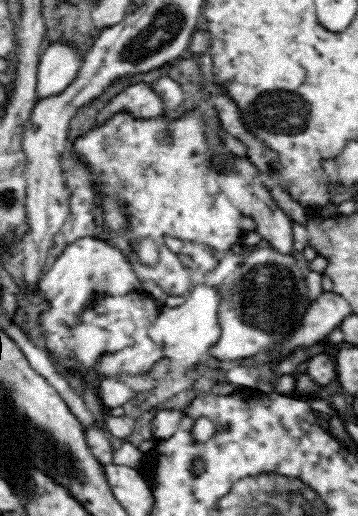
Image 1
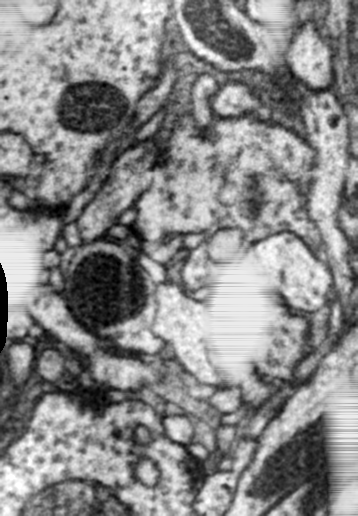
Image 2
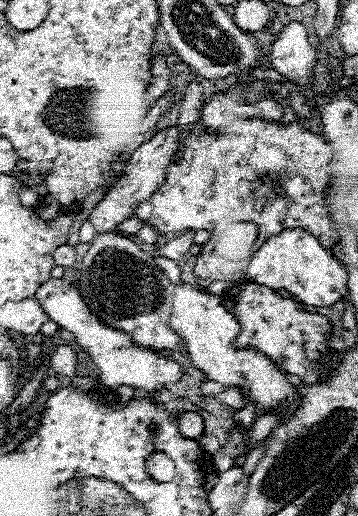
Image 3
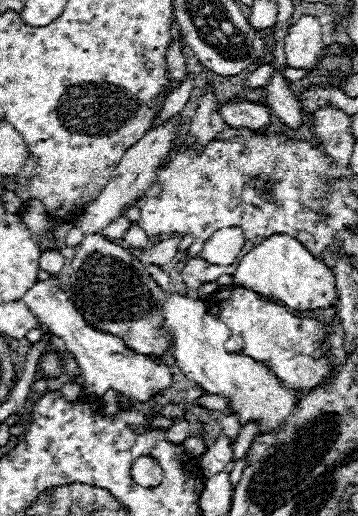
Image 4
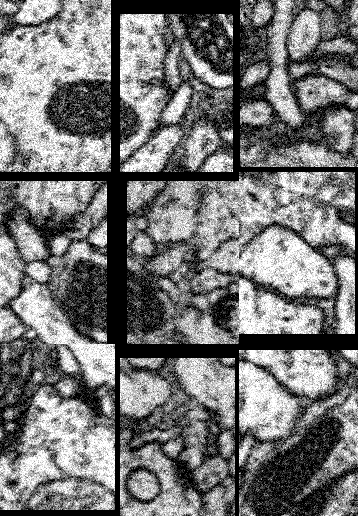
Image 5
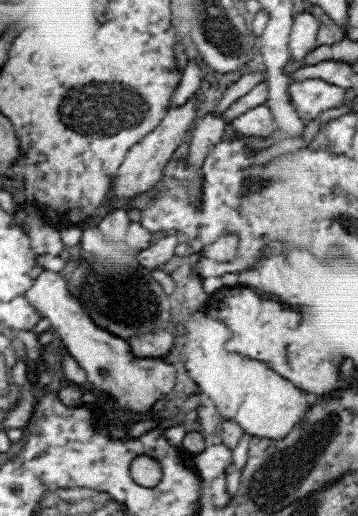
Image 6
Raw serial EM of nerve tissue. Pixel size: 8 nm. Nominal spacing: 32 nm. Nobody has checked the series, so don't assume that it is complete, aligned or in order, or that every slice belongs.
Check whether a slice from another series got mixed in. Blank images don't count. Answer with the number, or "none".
none

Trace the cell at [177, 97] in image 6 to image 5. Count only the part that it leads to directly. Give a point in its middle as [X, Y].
[181, 102]

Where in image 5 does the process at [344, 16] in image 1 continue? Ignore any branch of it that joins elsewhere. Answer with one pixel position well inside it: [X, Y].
[39, 8]

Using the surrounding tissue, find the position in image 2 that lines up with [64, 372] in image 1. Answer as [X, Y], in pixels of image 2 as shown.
[280, 378]

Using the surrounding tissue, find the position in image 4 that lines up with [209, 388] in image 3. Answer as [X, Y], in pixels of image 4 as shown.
[196, 392]

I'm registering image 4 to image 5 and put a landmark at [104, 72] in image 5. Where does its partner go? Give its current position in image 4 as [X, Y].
[112, 73]

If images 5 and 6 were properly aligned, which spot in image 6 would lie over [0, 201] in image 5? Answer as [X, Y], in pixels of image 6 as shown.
[13, 192]

